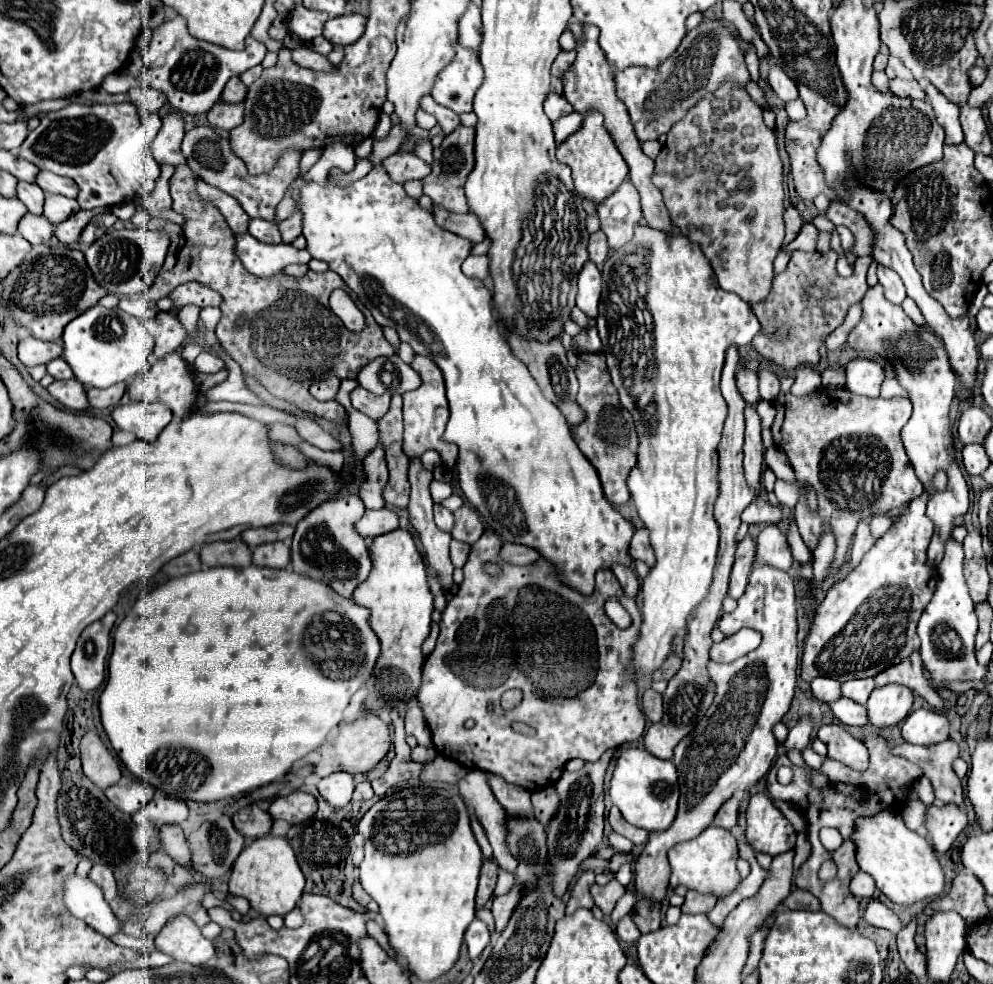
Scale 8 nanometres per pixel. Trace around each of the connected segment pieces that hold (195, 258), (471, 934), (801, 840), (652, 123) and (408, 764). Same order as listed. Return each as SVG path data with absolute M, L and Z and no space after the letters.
M178 167L170 179L174 211L184 217L182 231L186 243L176 257L176 265L170 271L158 273L156 281L148 289L148 299L158 301L184 281L200 281L216 289L224 297L220 305L222 319L216 327L216 335L228 357L242 367L242 373L254 377L276 399L288 401L316 417L340 423L346 417L346 409L336 401L316 401L308 391L310 385L320 381L320 377L330 375L340 379L356 379L358 371L366 363L378 355L396 355L396 349L384 339L382 327L372 319L370 311L358 301L356 295L352 299L366 317L366 325L360 333L348 331L334 315L328 305L330 293L334 289L348 291L346 283L334 271L308 271L302 279L292 279L282 273L262 279L248 273L234 253L236 237L228 223L224 223L222 215L216 213L214 207L208 207L196 199L192 183L194 177L190 167Z
M474 919L468 927L468 931L464 933L464 941L468 945L468 955L474 961L476 957L480 957L484 947L490 943L490 931L480 919Z
M798 833L798 841L796 841L794 851L796 851L794 867L796 867L796 869L800 869L800 865L802 865L802 863L810 857L810 853L812 853L812 845L810 845L810 841L808 841L806 833Z
M704 19L696 29L684 35L678 49L656 69L626 67L616 71L616 95L630 113L636 137L640 141L648 141L668 133L690 107L694 107L704 95L714 93L722 83L744 87L748 81L750 73L746 69L738 39L728 27L720 25L718 19Z
M394 708L390 710L389 714L394 726L394 751L395 757L390 761L390 767L388 771L372 781L372 788L375 795L386 795L388 789L392 787L398 787L398 785L404 785L408 779L416 779L420 777L420 771L424 769L426 763L418 763L412 759L412 753L410 753L410 747L406 743L406 733L404 733L404 719L400 716L399 709Z

